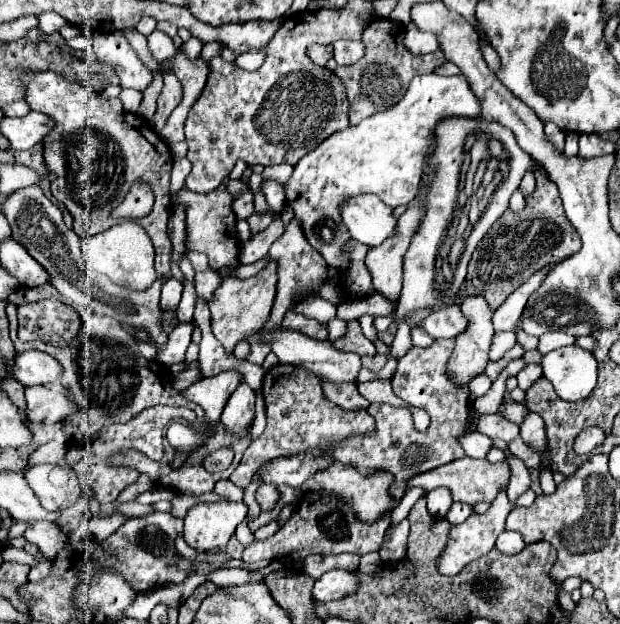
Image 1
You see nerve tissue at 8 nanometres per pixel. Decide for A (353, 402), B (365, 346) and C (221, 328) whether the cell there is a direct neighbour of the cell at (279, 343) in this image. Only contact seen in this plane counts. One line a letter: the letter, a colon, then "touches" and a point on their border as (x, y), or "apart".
A: touches (338, 386)
B: touches (345, 351)
C: touches (258, 328)

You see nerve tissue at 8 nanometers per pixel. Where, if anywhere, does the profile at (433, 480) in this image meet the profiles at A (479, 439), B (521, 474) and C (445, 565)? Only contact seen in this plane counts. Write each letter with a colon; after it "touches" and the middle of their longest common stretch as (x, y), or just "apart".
A: touches (475, 457)
B: touches (509, 472)
C: touches (497, 493)

